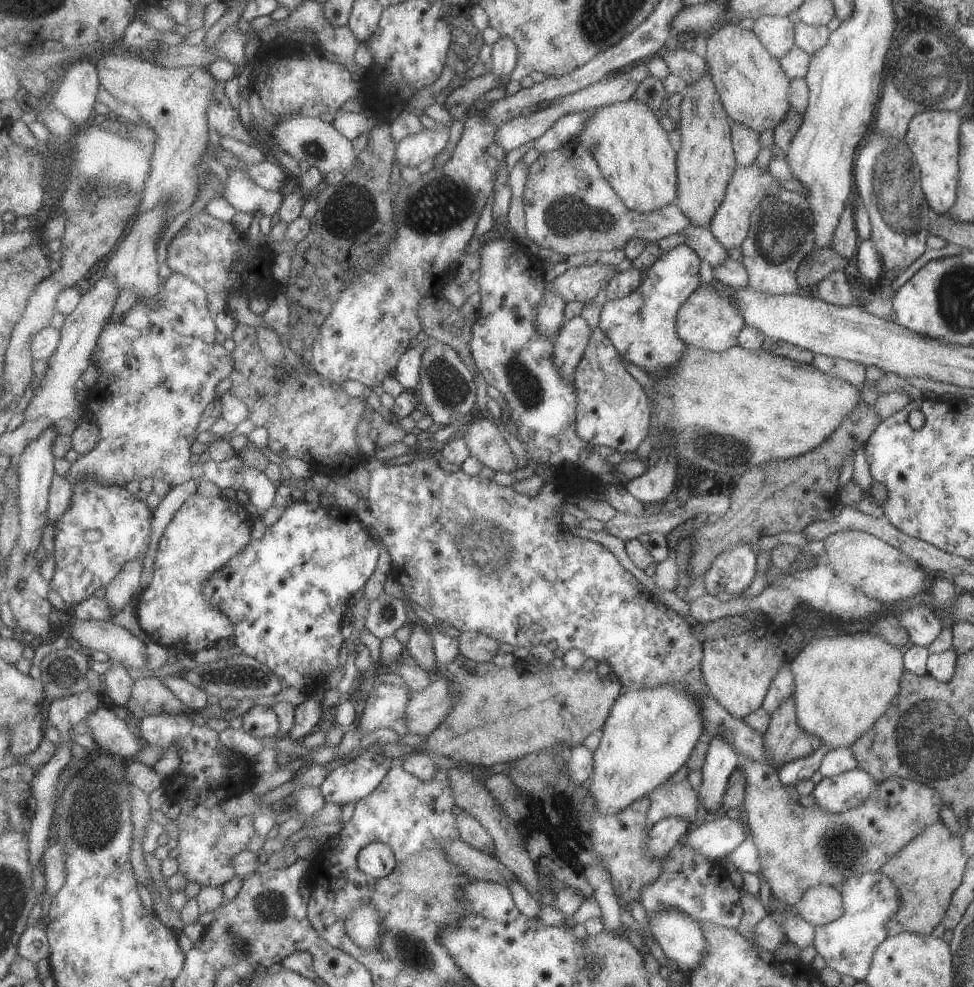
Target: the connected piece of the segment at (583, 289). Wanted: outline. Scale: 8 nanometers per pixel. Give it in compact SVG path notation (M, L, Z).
M591 264L571 267L552 282L547 290L560 292L566 302L588 303L598 295L600 288L614 278L617 272L612 265Z

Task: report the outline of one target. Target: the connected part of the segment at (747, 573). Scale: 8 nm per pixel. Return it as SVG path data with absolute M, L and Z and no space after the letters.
M750 544L724 550L710 565L704 577L706 594L743 594L756 576L756 554Z

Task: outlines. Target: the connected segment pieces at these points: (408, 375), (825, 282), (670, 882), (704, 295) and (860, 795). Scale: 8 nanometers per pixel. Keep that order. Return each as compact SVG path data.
M427 341L410 348L402 357L396 374L397 380L407 390L420 391L422 384L422 367L424 354L433 341Z
M836 270L822 279L816 288L810 291L824 302L844 308L855 302L850 285L844 270Z
M686 834L680 838L674 848L668 852L668 858L664 862L662 874L648 886L644 886L641 890L641 899L639 902L644 906L647 916L654 916L658 910L678 910L686 916L692 917L697 923L710 922L710 924L718 924L718 926L737 929L740 926L744 909L742 908L740 892L732 885L729 872L721 865L719 861L708 860L706 856L702 856L700 852L696 852L694 848L686 846Z
M723 283L701 284L690 296L676 316L676 330L678 336L687 345L706 351L724 352L728 348L738 345L738 334L746 326L738 304L732 298L734 287L725 286Z
M858 767L839 775L824 777L815 785L813 796L822 810L840 814L862 804L876 788L878 783L874 778Z

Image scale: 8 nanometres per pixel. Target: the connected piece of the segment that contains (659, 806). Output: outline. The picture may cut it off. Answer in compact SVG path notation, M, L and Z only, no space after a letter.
M688 781L684 782L663 782L660 786L652 789L648 794L650 806L646 816L648 824L653 827L664 818L680 818L687 820L690 828L697 825L697 812L699 799L695 790Z

